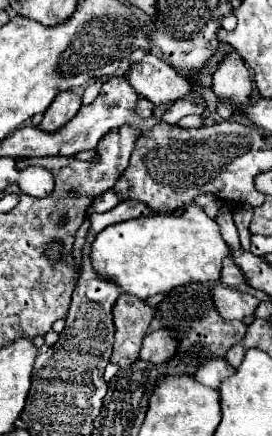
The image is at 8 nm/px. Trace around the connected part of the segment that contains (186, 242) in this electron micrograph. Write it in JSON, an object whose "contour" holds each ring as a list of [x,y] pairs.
{"contour":[[[189,205],[181,217],[149,215],[103,229],[91,247],[91,265],[99,277],[113,281],[141,301],[151,295],[171,291],[191,281],[217,281],[221,273],[221,259],[229,255],[229,245],[219,233],[219,225],[209,219],[203,209]]]}

